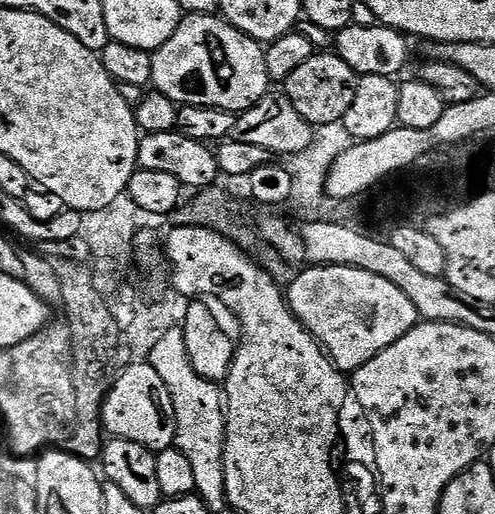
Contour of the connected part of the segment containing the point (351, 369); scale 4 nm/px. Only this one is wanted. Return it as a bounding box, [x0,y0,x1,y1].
[286,264,420,374]

